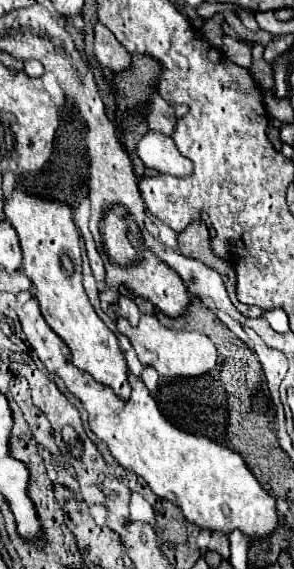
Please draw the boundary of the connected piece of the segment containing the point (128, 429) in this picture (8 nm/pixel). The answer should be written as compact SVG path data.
M34 298L20 306L16 314L22 332L42 364L48 368L48 372L54 370L64 380L66 388L86 408L90 430L108 444L112 456L124 468L142 476L156 496L176 504L184 518L200 528L210 528L226 536L240 530L244 536L250 536L250 540L256 536L262 540L272 536L272 532L278 528L276 498L260 486L256 476L236 452L212 442L206 436L194 436L174 428L160 414L144 382L134 374L130 374L132 396L128 402L122 402L112 388L98 384L88 372L78 370L70 362L68 346L52 332L46 320L42 320L38 302Z

